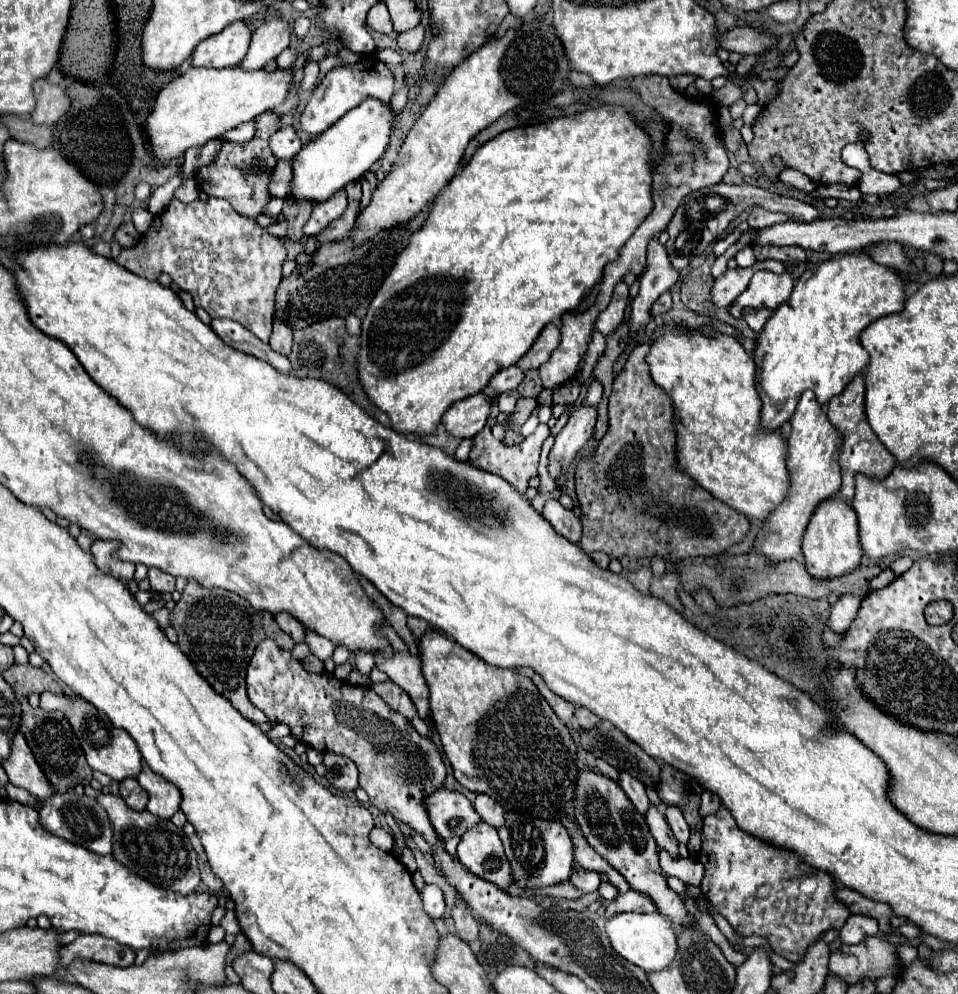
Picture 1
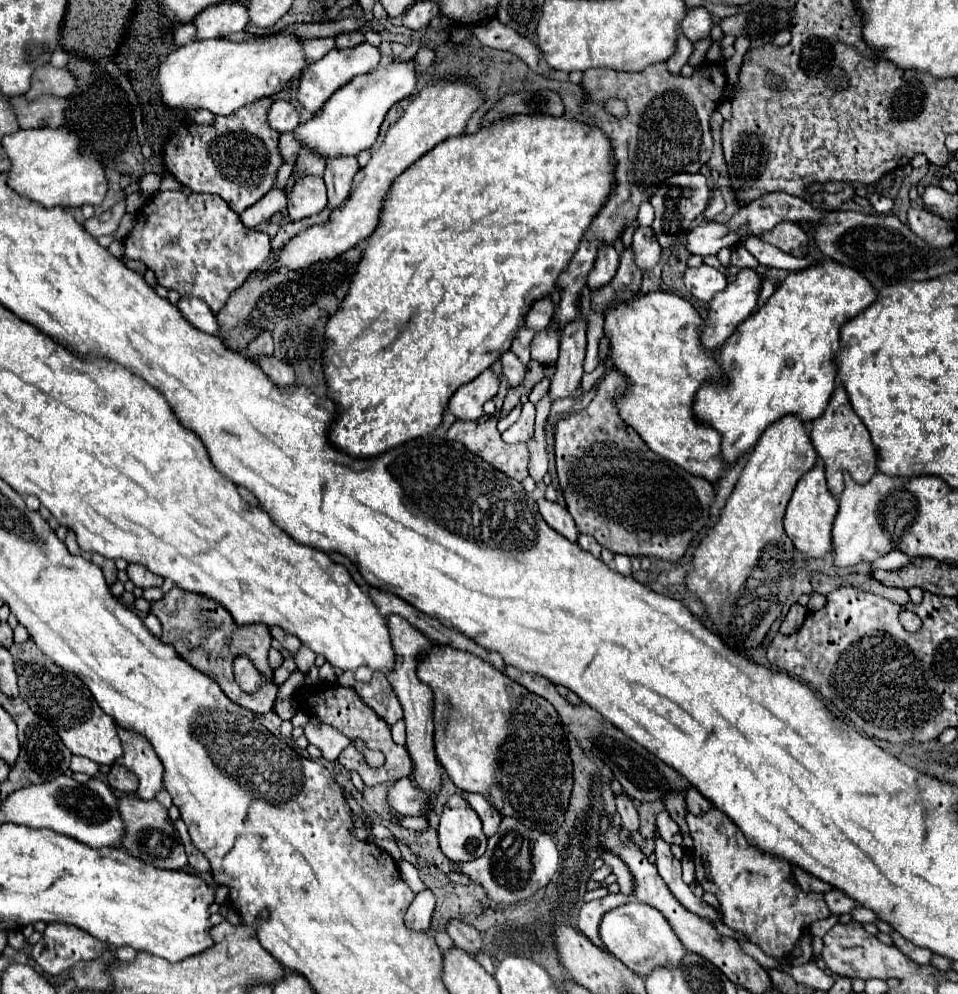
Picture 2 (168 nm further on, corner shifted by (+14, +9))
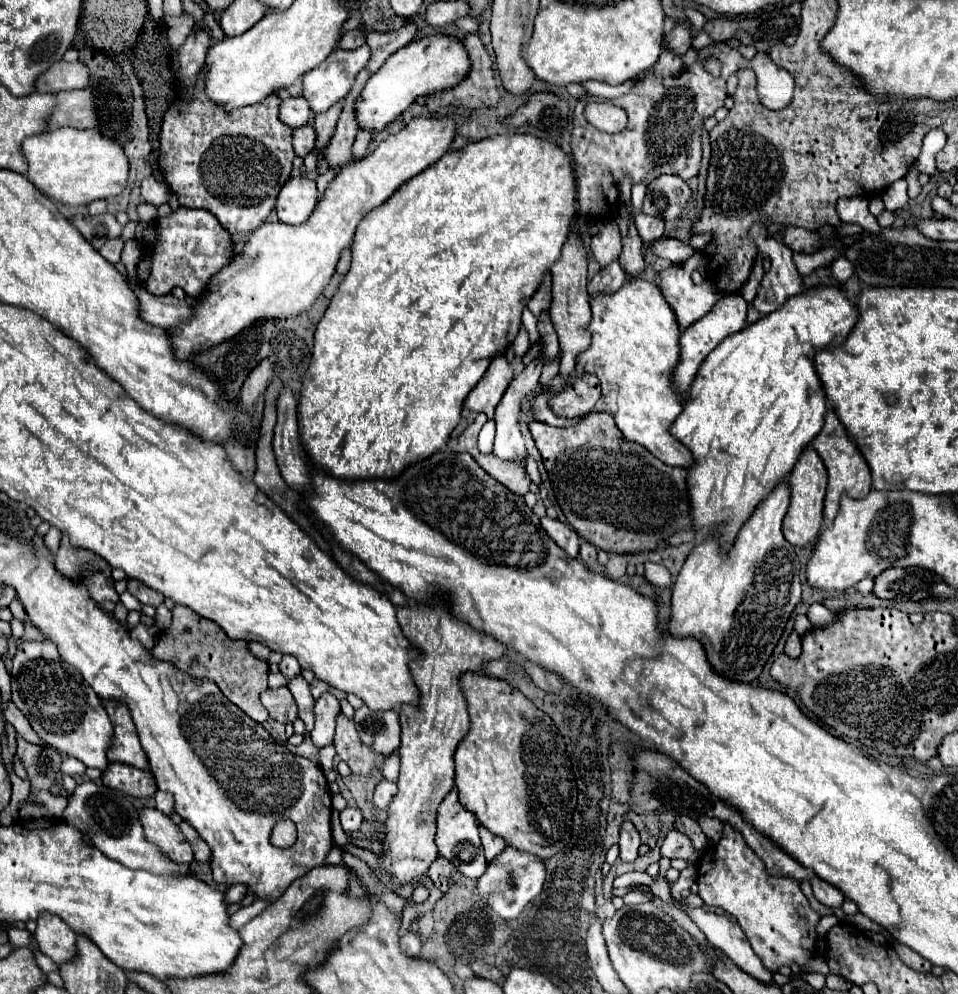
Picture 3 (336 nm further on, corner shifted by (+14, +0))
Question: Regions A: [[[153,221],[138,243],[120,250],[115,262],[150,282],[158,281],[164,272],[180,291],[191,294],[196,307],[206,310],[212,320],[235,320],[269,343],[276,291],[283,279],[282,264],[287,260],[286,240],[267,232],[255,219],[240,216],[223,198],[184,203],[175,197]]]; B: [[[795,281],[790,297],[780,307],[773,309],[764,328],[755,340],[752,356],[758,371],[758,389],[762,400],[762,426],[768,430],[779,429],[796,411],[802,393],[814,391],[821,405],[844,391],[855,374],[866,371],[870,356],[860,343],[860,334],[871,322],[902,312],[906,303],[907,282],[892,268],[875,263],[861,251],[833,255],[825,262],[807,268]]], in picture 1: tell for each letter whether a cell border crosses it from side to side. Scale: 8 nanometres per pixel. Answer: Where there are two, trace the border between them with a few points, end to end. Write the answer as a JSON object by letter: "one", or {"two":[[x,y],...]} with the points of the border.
{"A":"one","B":"one"}

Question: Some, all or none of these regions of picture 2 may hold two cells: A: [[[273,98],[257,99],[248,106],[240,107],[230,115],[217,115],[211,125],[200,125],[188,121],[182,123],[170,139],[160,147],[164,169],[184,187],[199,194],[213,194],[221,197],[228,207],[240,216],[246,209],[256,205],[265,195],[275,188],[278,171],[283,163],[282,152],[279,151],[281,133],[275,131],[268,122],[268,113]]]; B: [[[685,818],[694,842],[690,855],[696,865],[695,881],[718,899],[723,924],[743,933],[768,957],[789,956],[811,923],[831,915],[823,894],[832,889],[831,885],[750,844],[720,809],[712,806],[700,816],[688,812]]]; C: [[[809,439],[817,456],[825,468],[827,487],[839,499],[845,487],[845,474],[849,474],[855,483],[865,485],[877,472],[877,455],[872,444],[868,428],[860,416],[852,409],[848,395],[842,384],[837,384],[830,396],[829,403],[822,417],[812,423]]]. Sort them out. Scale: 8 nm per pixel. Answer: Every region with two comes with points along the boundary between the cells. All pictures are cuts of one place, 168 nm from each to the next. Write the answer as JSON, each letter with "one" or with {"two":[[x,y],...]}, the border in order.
{"A":"one","B":{"two":[[791,864],[792,876],[801,888],[805,891],[816,891],[822,894]]},"C":"one"}

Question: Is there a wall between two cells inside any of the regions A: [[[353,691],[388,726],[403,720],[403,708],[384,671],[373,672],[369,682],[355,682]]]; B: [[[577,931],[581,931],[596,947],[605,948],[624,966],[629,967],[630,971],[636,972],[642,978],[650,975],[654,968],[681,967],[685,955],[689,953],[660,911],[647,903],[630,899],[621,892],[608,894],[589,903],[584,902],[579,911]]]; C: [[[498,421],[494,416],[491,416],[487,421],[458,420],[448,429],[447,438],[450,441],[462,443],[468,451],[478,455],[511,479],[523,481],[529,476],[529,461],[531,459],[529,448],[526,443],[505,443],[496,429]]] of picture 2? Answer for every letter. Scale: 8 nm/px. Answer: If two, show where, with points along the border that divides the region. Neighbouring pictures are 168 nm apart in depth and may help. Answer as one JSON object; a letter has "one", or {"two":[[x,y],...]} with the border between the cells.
{"A":"one","B":{"two":[[629,899],[620,906],[609,910],[601,918],[598,934],[605,947]]},"C":"one"}

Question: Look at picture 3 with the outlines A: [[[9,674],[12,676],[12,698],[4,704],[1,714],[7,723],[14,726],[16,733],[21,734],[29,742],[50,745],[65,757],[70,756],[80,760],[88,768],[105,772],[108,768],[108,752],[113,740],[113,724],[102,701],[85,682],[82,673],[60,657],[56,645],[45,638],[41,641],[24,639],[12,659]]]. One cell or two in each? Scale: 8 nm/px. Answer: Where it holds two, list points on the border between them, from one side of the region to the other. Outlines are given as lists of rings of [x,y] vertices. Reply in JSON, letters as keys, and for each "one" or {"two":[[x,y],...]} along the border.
{"A":{"two":[[11,700],[25,717],[33,731],[45,744]]}}

